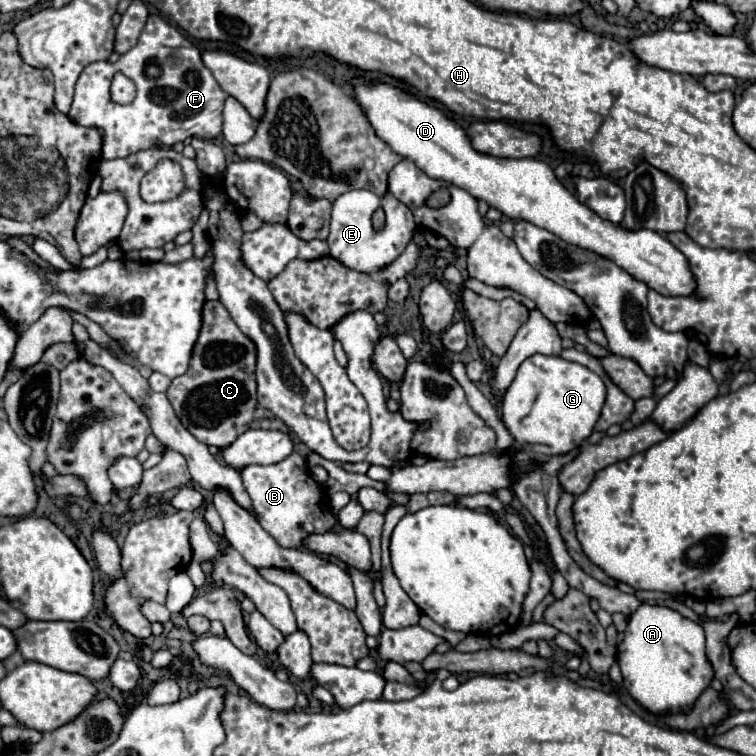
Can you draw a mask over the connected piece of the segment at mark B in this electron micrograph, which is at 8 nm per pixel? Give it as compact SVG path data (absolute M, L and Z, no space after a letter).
M292 452L286 460L270 466L246 466L240 470L242 484L252 500L252 512L258 524L282 546L282 548L304 548L304 540L312 534L330 532L336 524L336 516L328 508L324 488L310 476L306 458Z

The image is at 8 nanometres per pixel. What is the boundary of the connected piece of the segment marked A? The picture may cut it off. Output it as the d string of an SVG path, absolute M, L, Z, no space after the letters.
M640 604L638 610L630 614L624 640L618 644L618 664L624 676L624 688L654 714L692 708L694 700L714 678L714 670L706 660L704 642L702 624L684 618L668 606Z

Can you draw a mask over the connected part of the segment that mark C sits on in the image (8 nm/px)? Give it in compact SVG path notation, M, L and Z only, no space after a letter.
M206 300L202 328L186 374L172 380L166 396L184 428L204 444L224 448L250 428L256 410L256 344L236 326L220 300Z

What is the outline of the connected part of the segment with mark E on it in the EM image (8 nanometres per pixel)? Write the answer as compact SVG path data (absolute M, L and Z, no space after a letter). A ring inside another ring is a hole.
M370 190L346 192L332 204L328 236L330 256L358 272L376 272L378 268L386 268L386 264L392 264L404 252L404 248L412 240L412 230L416 230L416 222L410 208L394 198L390 192L386 192L386 196L378 196ZM378 208L382 208L386 214L386 226L380 232L372 228L372 214Z

